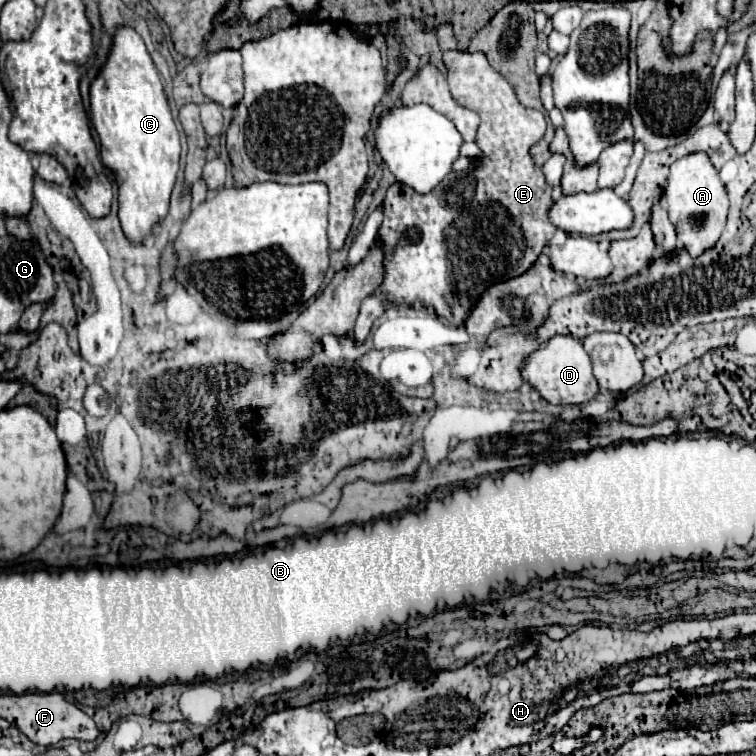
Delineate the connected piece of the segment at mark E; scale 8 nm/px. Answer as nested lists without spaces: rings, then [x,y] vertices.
[[[444,52],[442,60],[448,70],[446,78],[452,96],[456,96],[456,100],[466,108],[474,110],[482,120],[478,130],[486,132],[478,132],[476,136],[482,154],[470,170],[448,174],[428,194],[418,194],[400,182],[394,182],[388,188],[382,202],[384,222],[378,230],[378,238],[386,248],[386,278],[380,290],[390,298],[390,304],[414,304],[414,300],[422,300],[422,304],[432,306],[438,316],[458,326],[464,322],[470,306],[474,306],[474,298],[478,298],[490,282],[502,282],[524,274],[554,236],[556,228],[546,216],[552,202],[552,186],[546,182],[542,168],[538,168],[530,156],[530,148],[546,130],[546,122],[542,122],[544,114],[522,106],[508,78],[492,68],[482,52]]]

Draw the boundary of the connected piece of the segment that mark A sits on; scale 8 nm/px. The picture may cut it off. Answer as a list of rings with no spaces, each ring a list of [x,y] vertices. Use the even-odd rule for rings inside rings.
[[[690,152],[674,160],[666,180],[664,198],[670,220],[678,232],[678,248],[686,248],[690,254],[702,254],[702,250],[708,250],[718,242],[728,214],[728,194],[706,152]]]

